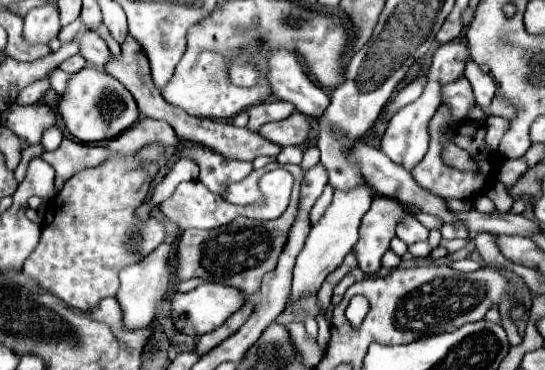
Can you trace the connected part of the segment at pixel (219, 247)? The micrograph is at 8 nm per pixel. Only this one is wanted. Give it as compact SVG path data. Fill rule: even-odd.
M286 165L286 167L294 175L294 189L292 189L288 209L278 219L274 219L274 221L236 219L230 225L214 229L214 231L190 229L180 235L178 253L176 253L176 275L180 281L186 281L190 277L200 277L204 281L238 287L238 291L242 291L246 297L260 289L264 273L274 269L278 255L282 253L286 235L288 235L288 231L294 223L296 211L298 211L298 191L300 191L304 173L302 173L300 165Z

